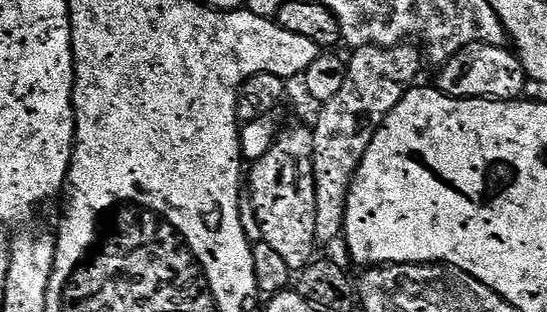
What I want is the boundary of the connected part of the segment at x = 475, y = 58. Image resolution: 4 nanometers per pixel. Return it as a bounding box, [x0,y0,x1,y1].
[438,44,530,102]

